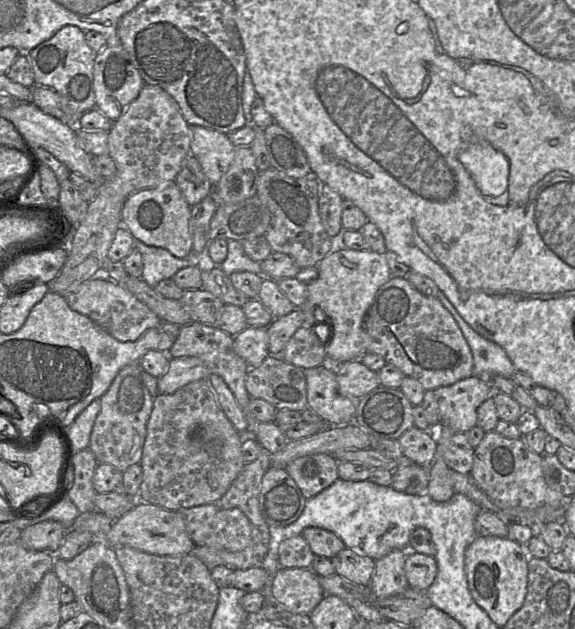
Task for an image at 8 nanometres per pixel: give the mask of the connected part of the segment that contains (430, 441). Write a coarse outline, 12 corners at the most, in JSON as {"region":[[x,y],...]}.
{"region":[[413,426],[398,439],[404,456],[429,467],[437,443]]}

